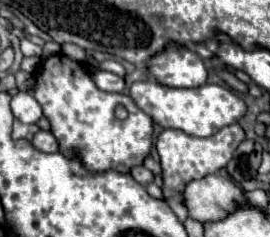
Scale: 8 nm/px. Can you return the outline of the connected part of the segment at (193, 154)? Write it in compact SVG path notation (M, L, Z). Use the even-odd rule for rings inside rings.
M228 125L224 129L220 129L218 133L200 139L200 137L190 137L182 131L176 129L166 129L158 135L156 139L156 151L160 155L160 167L162 167L162 195L168 201L170 209L178 215L180 221L186 221L188 217L188 209L182 207L180 203L180 193L184 191L186 183L194 181L194 179L202 179L206 175L218 173L230 159L232 153L236 151L236 147L244 141L244 131L240 125Z

